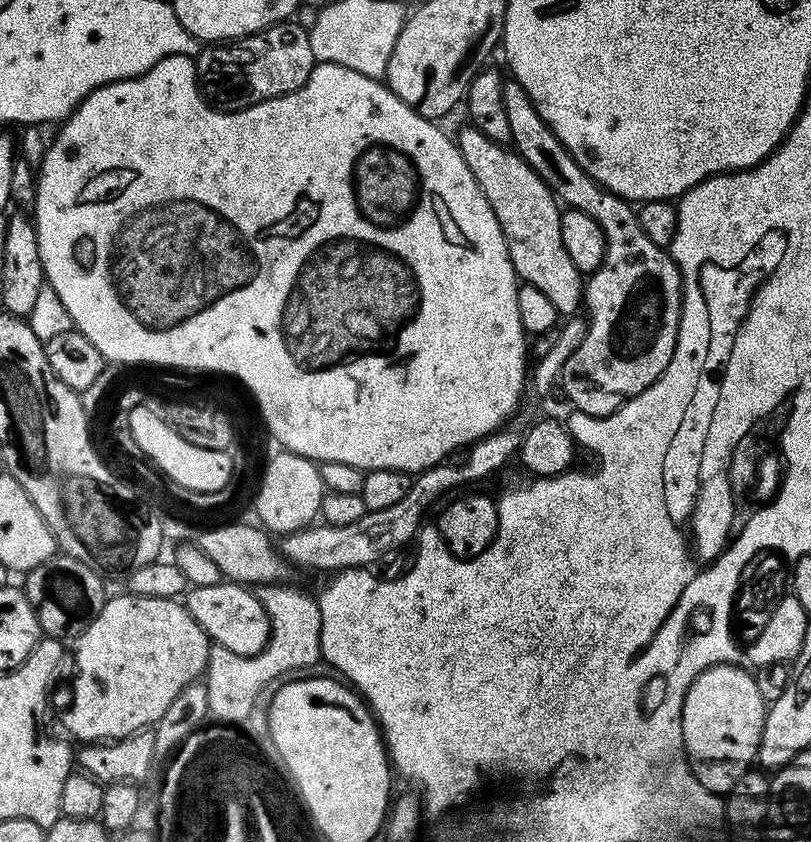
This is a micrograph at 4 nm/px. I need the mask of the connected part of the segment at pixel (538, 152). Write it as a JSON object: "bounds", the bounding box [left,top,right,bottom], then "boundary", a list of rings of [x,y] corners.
{"bounds":[502,79,684,416],"boundary":[[[505,79],[502,102],[506,105],[506,115],[510,121],[511,147],[537,172],[542,182],[546,182],[546,186],[556,195],[557,201],[563,202],[567,207],[582,210],[582,214],[594,218],[594,222],[598,222],[598,226],[604,231],[604,260],[596,267],[596,271],[587,277],[584,286],[582,304],[588,321],[586,338],[582,338],[582,346],[578,346],[578,350],[570,354],[566,366],[560,371],[559,383],[562,388],[564,384],[564,392],[575,411],[591,416],[608,416],[611,412],[625,407],[632,397],[642,394],[652,384],[657,383],[670,366],[680,329],[680,308],[684,304],[684,283],[680,277],[680,268],[672,261],[671,251],[650,242],[646,230],[642,230],[637,209],[621,196],[608,192],[597,180],[590,178],[590,174],[586,174],[586,170],[582,170],[578,162],[574,162],[570,150],[566,150],[566,146],[558,142],[554,130],[550,130],[550,126],[542,122],[542,114],[534,110],[530,94],[522,90],[517,80]]]}

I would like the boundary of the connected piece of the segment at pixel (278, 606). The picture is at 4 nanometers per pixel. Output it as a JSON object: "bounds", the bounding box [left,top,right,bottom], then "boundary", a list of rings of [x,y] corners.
{"bounds":[204,582,321,724],"boundary":[[[277,582],[275,584],[261,585],[257,589],[257,596],[267,610],[268,621],[271,623],[271,634],[267,646],[257,655],[246,656],[234,654],[221,644],[211,645],[208,652],[208,666],[204,675],[204,685],[208,691],[208,711],[217,721],[239,724],[246,720],[253,702],[260,690],[272,678],[280,677],[288,670],[298,667],[306,667],[321,659],[321,612],[319,601],[312,595],[308,596],[298,588],[290,587],[290,584]]]}

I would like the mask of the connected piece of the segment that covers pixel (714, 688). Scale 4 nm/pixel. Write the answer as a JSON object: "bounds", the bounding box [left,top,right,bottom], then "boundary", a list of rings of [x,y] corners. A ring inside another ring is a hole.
{"bounds":[682,664,766,794],"boundary":[[[719,664],[718,666],[710,666],[706,670],[702,670],[702,674],[698,674],[698,678],[694,678],[694,682],[690,682],[690,686],[686,690],[686,698],[682,702],[682,738],[684,739],[684,753],[688,755],[688,765],[692,768],[694,778],[703,788],[717,794],[728,794],[735,789],[738,778],[742,778],[749,772],[749,769],[757,763],[756,755],[758,754],[758,746],[760,745],[760,735],[762,734],[762,726],[764,725],[764,714],[766,711],[766,701],[762,698],[762,694],[758,694],[758,682],[755,675],[747,667],[740,664]]]}

